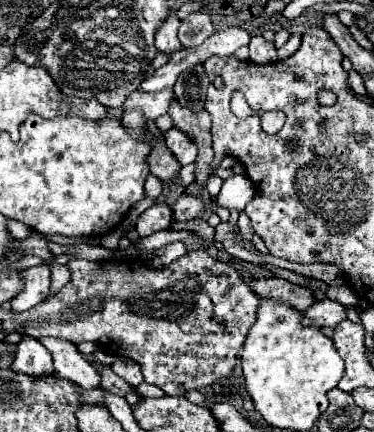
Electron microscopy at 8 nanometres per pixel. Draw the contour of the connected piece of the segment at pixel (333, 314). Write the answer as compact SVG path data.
M320 300L320 302L314 302L302 314L304 314L304 324L308 322L316 328L324 328L324 326L336 328L336 324L346 320L346 306L334 300Z

